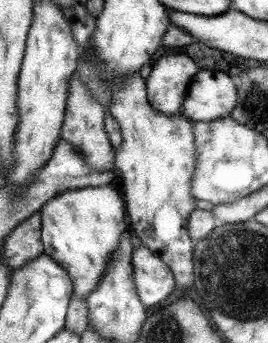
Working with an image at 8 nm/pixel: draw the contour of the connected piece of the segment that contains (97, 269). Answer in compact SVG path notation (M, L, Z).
M108 184L59 192L37 210L42 222L40 242L43 252L67 273L73 287L72 298L84 300L96 287L118 247L122 232L128 230L125 207L120 188Z

